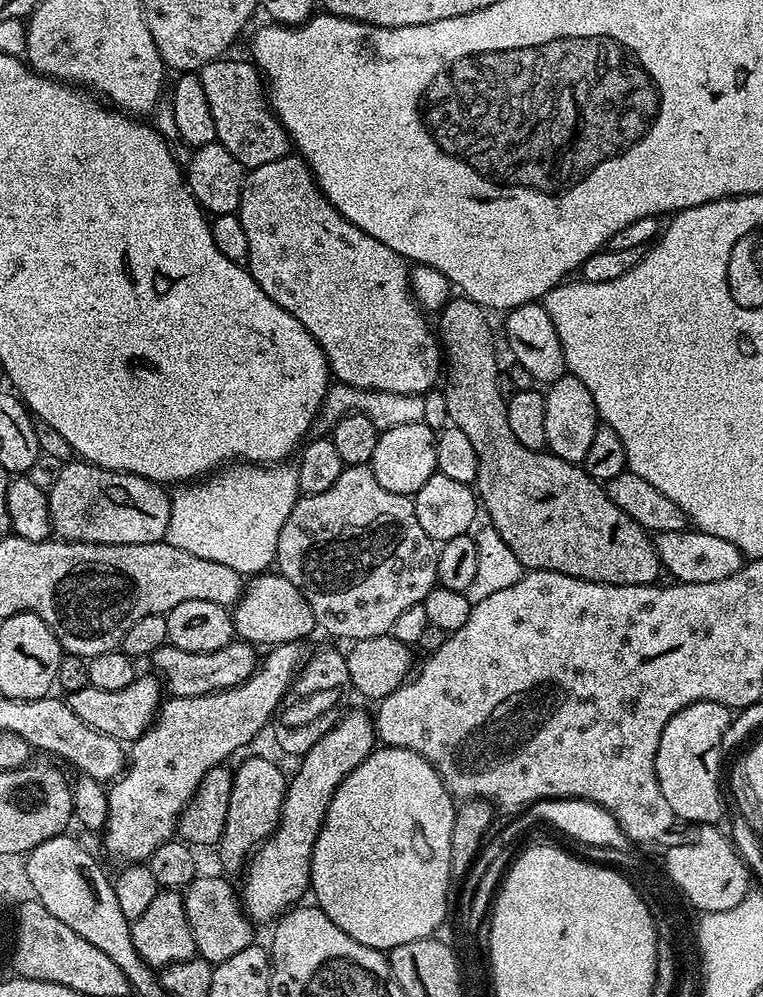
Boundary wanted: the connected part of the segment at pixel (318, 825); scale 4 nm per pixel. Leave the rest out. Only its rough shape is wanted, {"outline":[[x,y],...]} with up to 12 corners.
{"outline":[[345,711],[299,761],[280,824],[246,864],[257,925],[309,891],[314,842],[342,781],[377,747]]}

